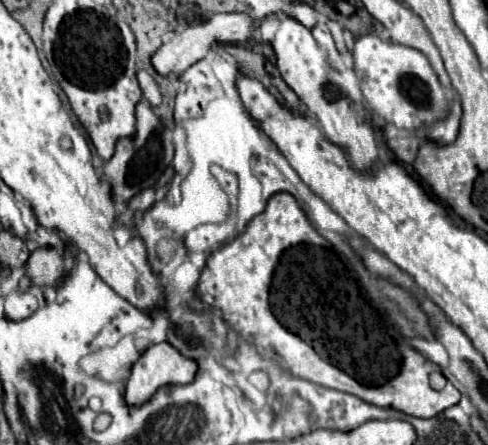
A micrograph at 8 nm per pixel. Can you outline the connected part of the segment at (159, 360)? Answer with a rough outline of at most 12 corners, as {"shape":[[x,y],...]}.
{"shape":[[169,342],[131,366],[125,402],[143,406],[161,386],[193,382],[197,360]]}

